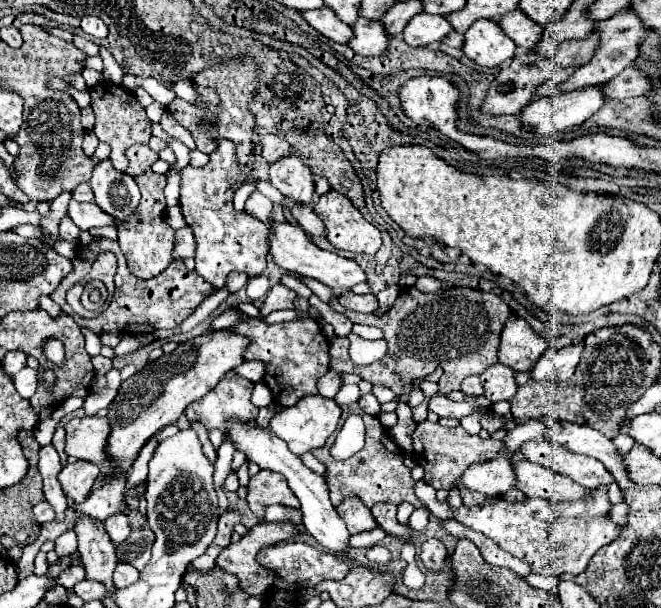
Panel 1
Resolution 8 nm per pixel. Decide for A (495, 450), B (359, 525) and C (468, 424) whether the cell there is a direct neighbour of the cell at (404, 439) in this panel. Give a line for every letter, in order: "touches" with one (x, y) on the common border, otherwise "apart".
A: touches (411, 439)
B: apart
C: apart

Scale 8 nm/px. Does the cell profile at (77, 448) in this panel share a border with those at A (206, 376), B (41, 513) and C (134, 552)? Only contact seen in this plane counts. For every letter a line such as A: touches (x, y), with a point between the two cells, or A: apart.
A: touches (107, 439)
B: apart
C: apart

